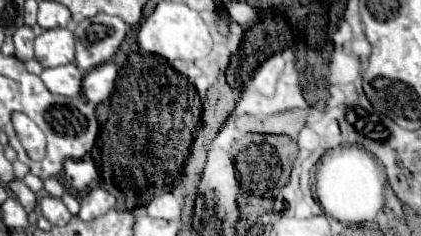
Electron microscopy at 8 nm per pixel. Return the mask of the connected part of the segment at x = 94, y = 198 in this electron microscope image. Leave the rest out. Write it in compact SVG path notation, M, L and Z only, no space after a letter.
M101 186L93 188L83 200L81 200L81 212L79 218L83 220L93 220L103 216L107 210L111 210L115 206L115 198Z

